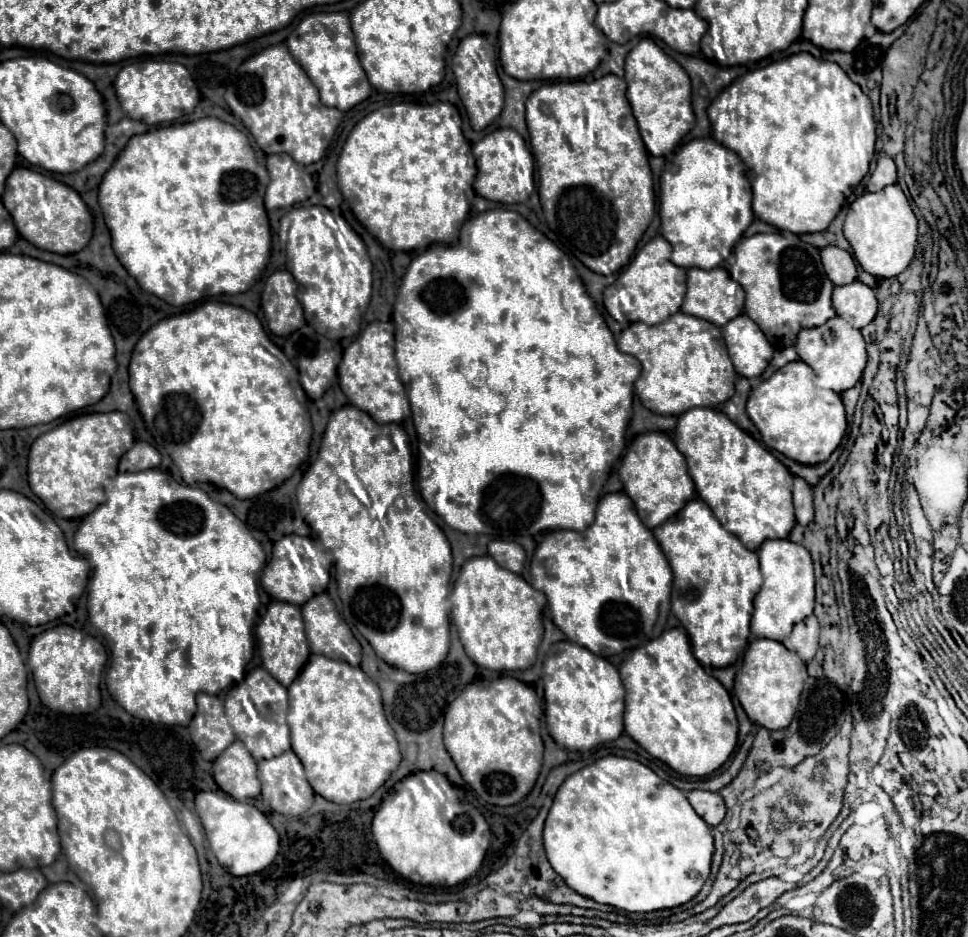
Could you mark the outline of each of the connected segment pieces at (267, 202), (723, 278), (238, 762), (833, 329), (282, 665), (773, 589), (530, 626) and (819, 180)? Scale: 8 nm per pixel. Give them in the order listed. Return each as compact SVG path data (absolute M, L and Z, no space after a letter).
M285 154L269 156L267 172L271 176L267 194L264 196L264 205L267 210L287 208L287 206L307 200L299 164L291 156L285 156Z
M691 268L687 270L686 294L681 306L681 312L703 318L715 326L725 326L729 320L737 318L744 309L745 292L725 268L713 268L713 270L701 270Z
M235 740L213 762L213 778L225 794L241 802L247 798L257 798L261 794L261 782L257 778L257 764L253 756L249 756L241 740Z
M839 316L827 320L823 326L801 330L795 348L799 352L799 358L813 368L821 386L839 394L853 388L861 380L867 364L867 350L861 332L853 328L849 322L841 320Z
M273 602L267 608L267 614L261 618L257 630L257 644L259 644L259 654L261 654L262 665L267 668L267 672L279 680L283 686L289 686L299 670L305 666L309 658L309 644L305 638L305 624L301 616L301 606L287 604L287 602Z
M765 540L757 550L763 574L763 586L755 596L755 612L751 618L751 634L755 638L769 638L785 642L791 628L813 614L815 604L815 574L807 548L791 540Z
M477 556L463 564L445 602L449 622L457 626L467 656L487 670L525 670L533 666L543 636L542 610L546 597L519 574L501 568L491 556Z
M807 52L757 68L737 78L709 106L713 138L741 156L753 188L753 212L759 220L793 234L823 232L869 172L875 148L875 120L871 100L845 72Z

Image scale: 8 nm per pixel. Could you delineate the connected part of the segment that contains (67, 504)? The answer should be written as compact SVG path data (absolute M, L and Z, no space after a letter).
M119 411L81 414L39 436L28 456L27 477L31 490L59 518L83 518L105 502L103 480L117 474L121 456L133 446L131 420Z

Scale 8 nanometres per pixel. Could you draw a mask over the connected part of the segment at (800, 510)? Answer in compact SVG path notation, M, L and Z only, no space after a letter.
M795 478L793 504L795 504L797 522L801 526L807 526L813 520L813 488L803 478Z

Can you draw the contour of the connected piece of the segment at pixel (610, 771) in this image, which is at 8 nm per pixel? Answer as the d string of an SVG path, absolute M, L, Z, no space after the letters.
M605 756L571 774L557 790L545 820L547 860L569 888L599 904L627 912L653 912L689 902L711 870L714 838L711 826L693 812L685 792L659 778L651 768L623 756Z

